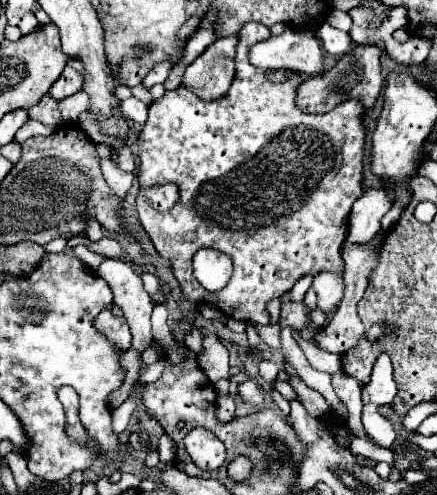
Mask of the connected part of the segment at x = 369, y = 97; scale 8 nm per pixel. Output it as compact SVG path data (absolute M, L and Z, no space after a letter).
M355 45L353 51L349 51L349 55L341 55L339 61L325 71L325 75L311 75L301 81L301 85L297 87L297 105L305 113L325 113L345 99L359 99L369 111L383 87L379 59L379 45Z

